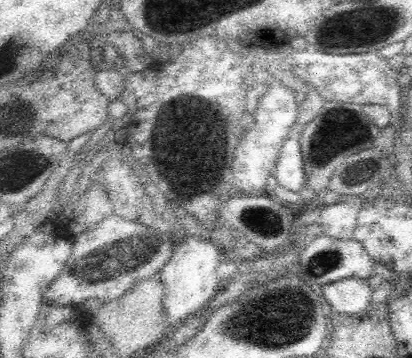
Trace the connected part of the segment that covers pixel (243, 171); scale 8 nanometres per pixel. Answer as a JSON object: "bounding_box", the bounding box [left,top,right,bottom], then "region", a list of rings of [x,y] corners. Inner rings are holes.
{"bounding_box":[232,82,297,195],"region":[[[277,82],[275,88],[269,88],[269,92],[261,96],[259,106],[253,114],[254,123],[250,127],[243,128],[247,130],[247,134],[236,144],[232,164],[232,188],[237,193],[247,195],[265,191],[267,179],[275,174],[279,150],[289,137],[289,130],[297,118],[295,94],[287,86]]]}

